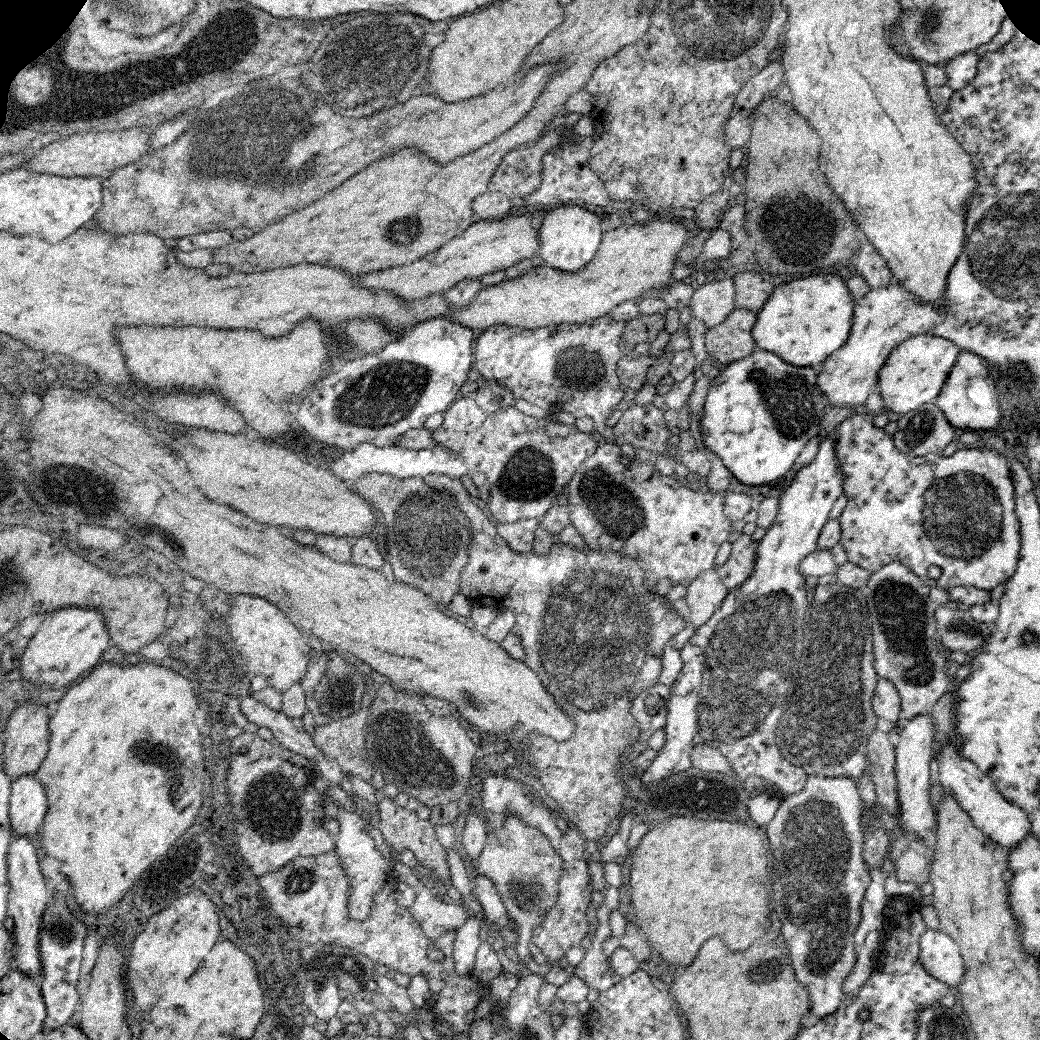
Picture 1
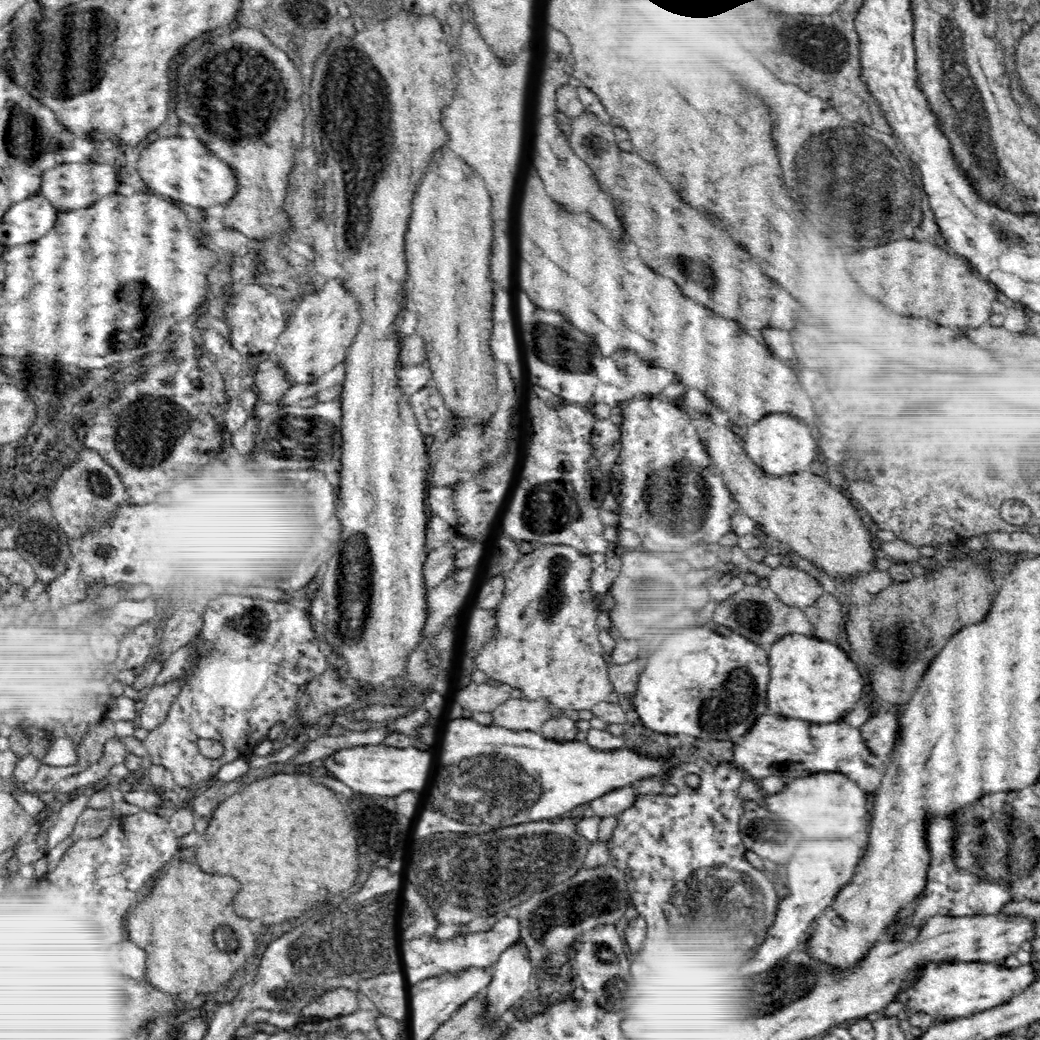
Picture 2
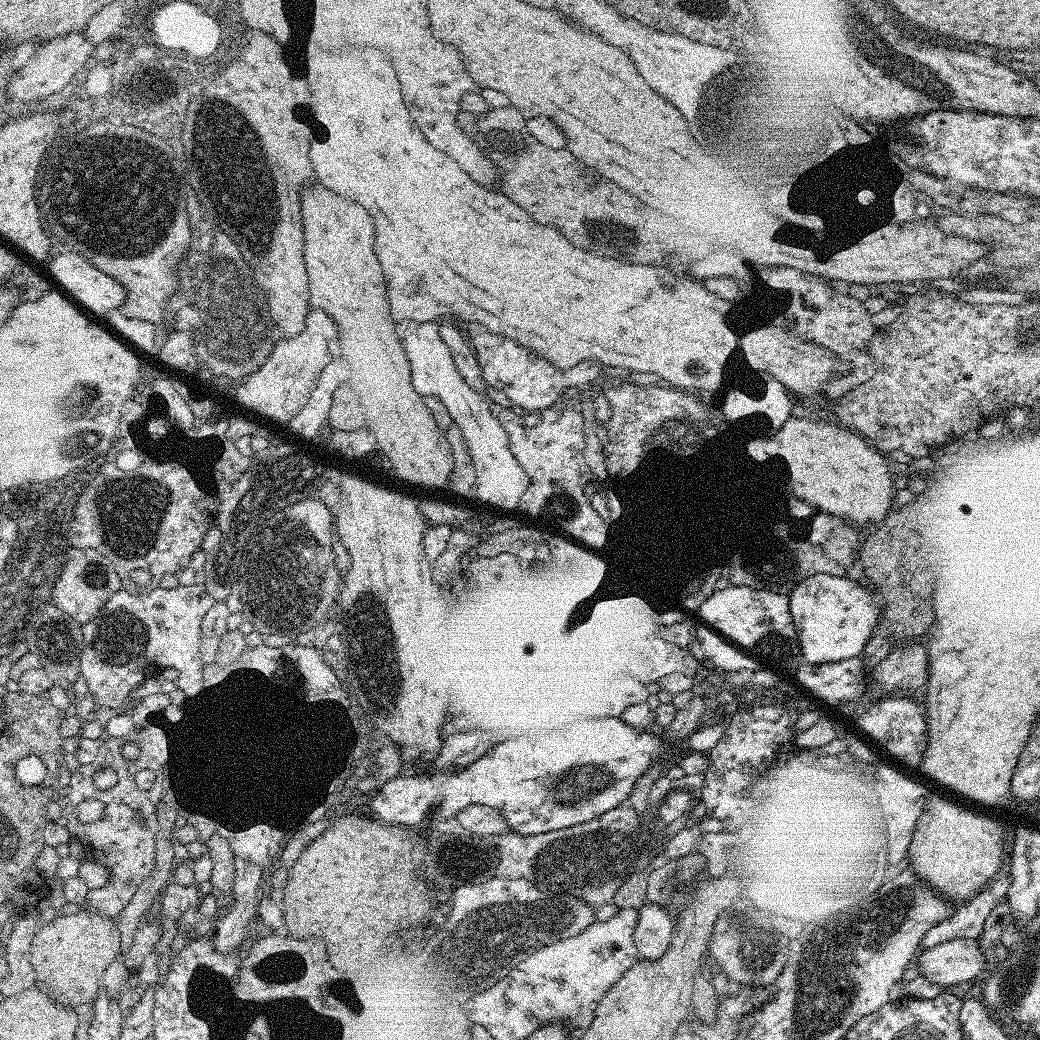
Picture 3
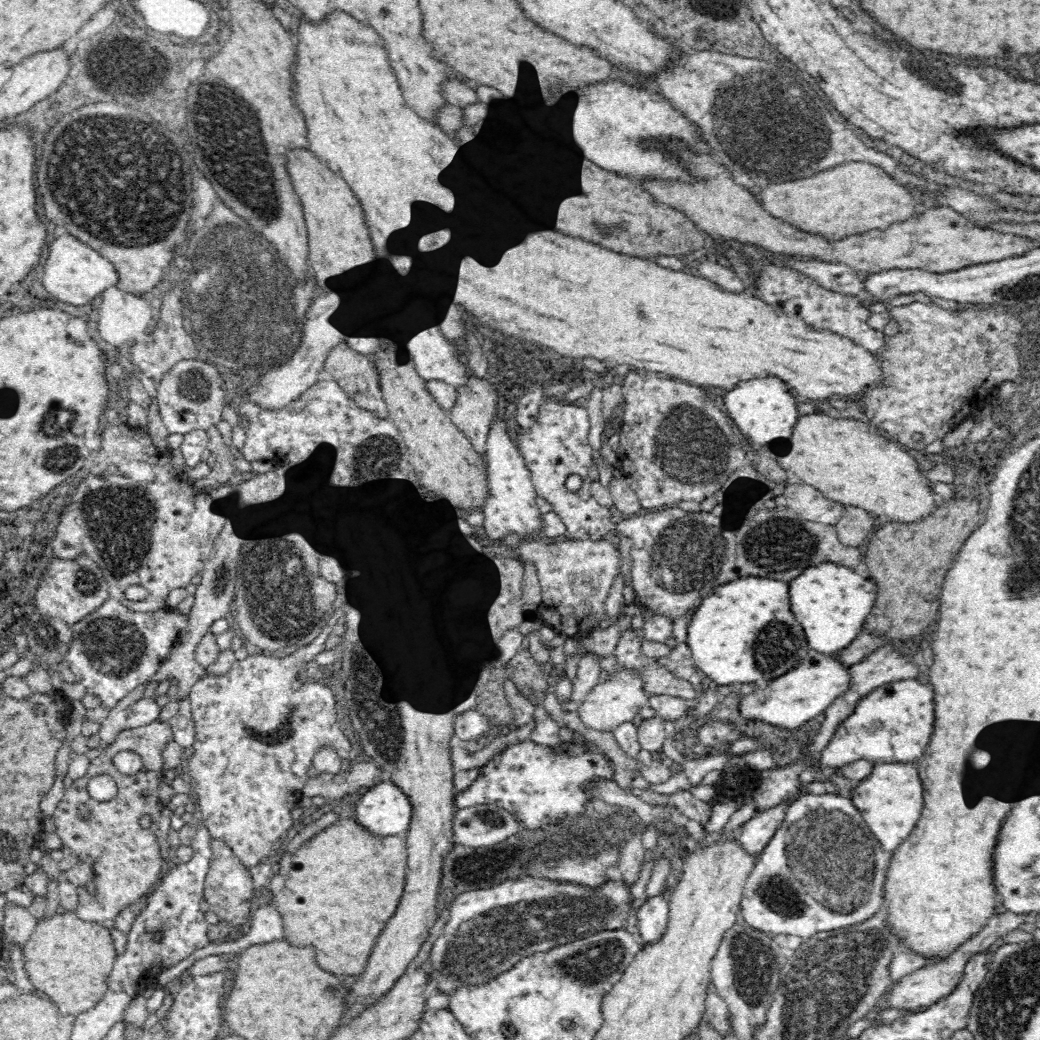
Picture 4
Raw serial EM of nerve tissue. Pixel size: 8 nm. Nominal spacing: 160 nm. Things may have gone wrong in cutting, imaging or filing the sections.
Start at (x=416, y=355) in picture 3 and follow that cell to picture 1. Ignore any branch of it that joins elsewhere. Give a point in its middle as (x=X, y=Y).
(x=402, y=461)

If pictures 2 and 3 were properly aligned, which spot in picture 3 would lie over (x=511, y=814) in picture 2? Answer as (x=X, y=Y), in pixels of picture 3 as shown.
(x=611, y=797)

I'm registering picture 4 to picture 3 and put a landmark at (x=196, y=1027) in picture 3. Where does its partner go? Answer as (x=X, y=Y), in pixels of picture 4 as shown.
(x=195, y=1030)

